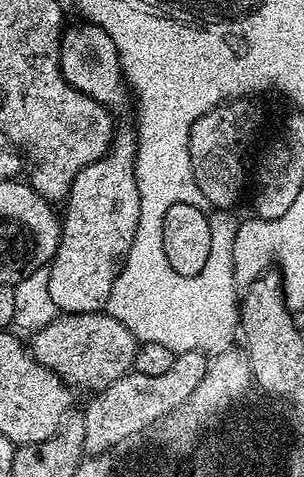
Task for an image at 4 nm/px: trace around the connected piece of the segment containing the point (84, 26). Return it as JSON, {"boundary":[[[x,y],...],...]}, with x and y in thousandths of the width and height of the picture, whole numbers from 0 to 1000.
{"boundary":[[[266,44],[257,50],[257,57],[217,55],[201,75],[201,151],[207,161],[237,182],[260,187],[260,195],[326,212],[342,224],[388,229],[385,224],[405,222],[411,214],[421,218],[431,193],[411,172],[411,155],[398,149],[398,130],[365,78],[352,78],[352,69],[339,69],[339,61],[326,61],[306,48]]]}

